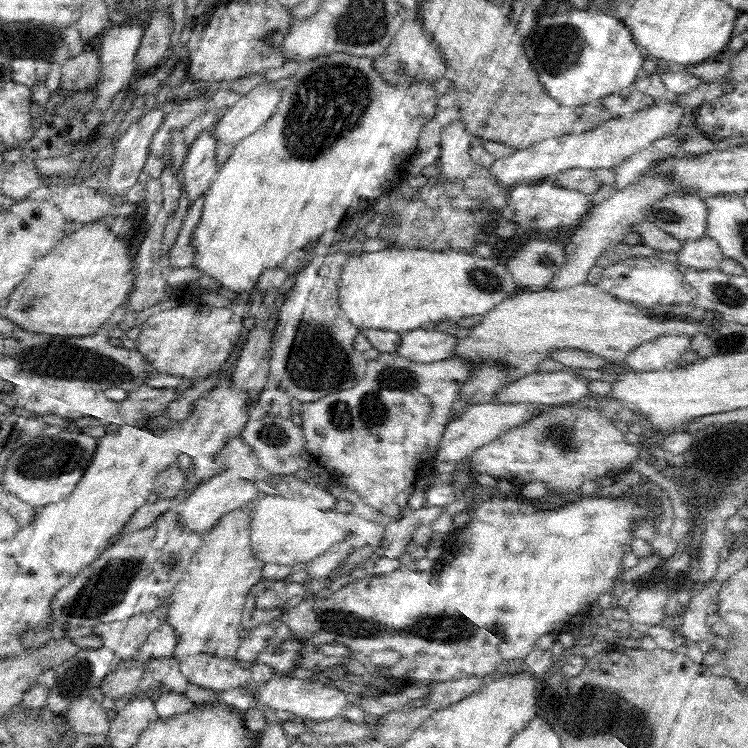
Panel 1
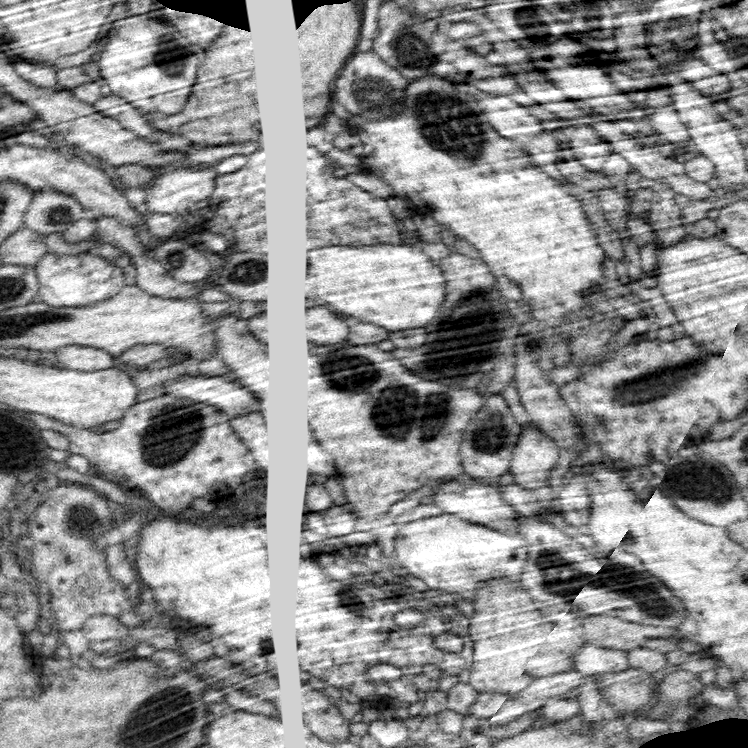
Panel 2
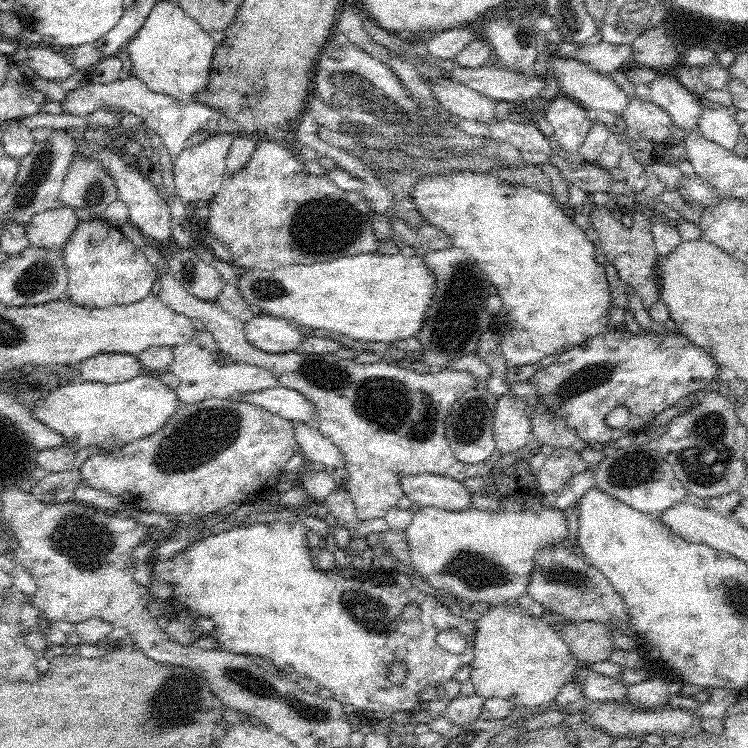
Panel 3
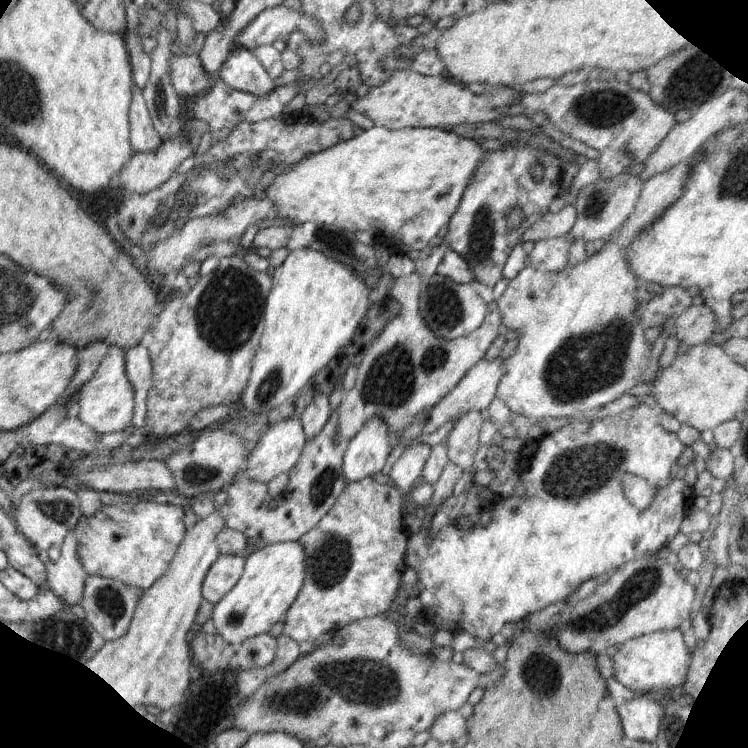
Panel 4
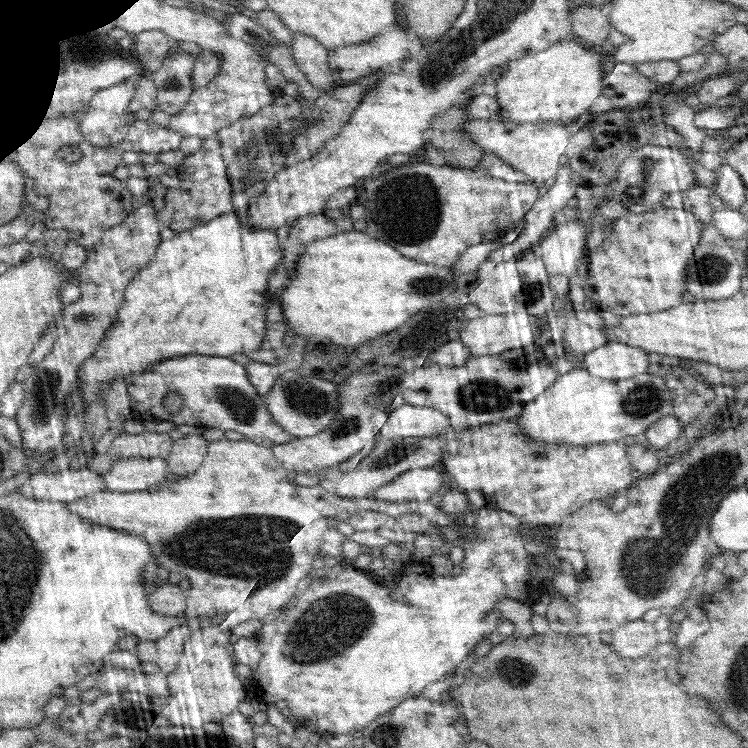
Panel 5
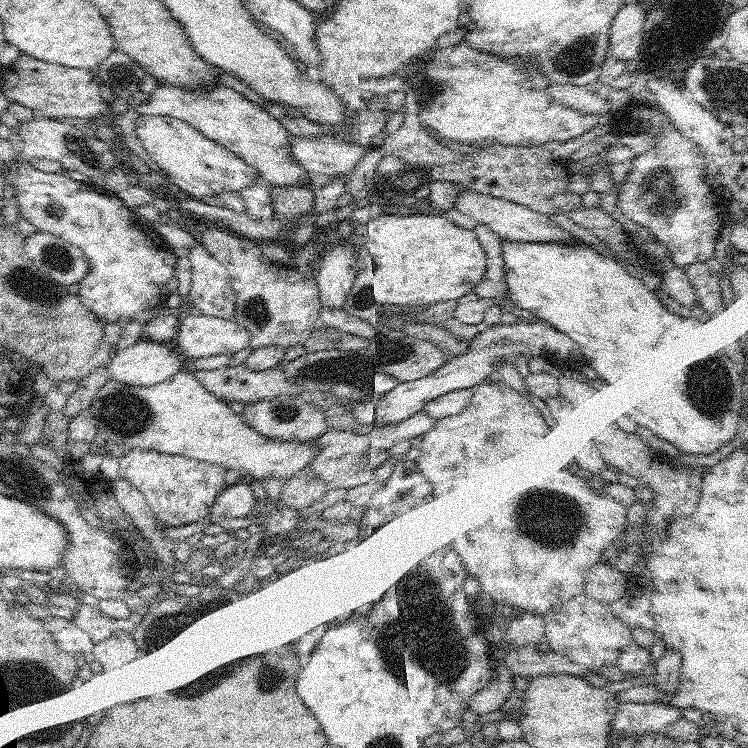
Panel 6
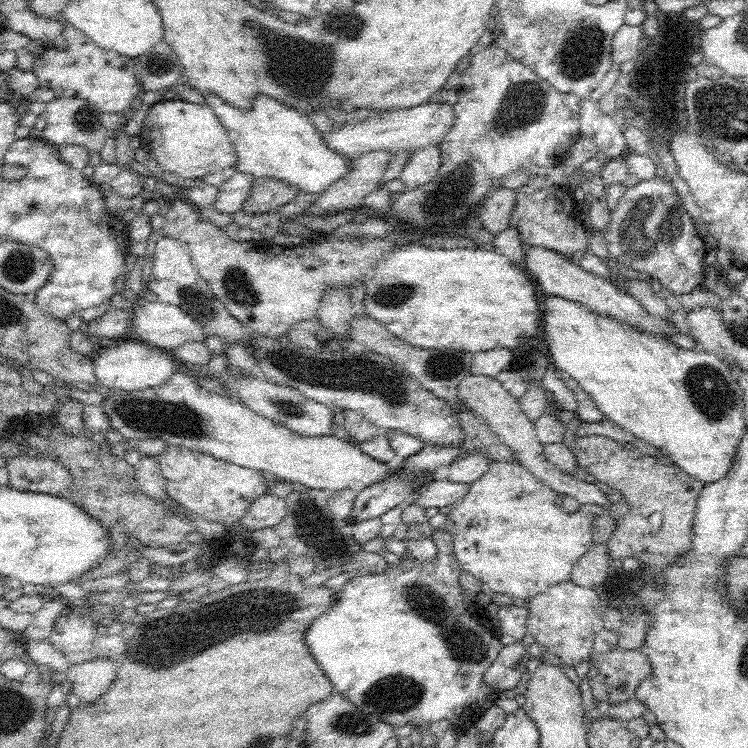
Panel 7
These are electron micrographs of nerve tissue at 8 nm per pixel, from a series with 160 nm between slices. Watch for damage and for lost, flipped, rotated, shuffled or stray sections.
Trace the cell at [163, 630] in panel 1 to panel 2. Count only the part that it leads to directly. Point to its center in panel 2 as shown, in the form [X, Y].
[592, 660]

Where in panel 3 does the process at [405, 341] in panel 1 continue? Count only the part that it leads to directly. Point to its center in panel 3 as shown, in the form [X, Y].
[269, 334]

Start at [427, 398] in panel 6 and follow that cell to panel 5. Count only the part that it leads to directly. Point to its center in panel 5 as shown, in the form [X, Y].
[216, 393]

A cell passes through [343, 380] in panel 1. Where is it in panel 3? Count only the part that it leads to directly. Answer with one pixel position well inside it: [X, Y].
[458, 318]

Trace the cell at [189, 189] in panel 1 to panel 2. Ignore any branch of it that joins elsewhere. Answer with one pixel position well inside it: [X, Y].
[590, 149]

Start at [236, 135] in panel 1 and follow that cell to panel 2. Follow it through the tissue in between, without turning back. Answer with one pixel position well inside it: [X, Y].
[510, 120]

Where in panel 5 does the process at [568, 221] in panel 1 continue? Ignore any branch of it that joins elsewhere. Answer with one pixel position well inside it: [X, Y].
[540, 152]

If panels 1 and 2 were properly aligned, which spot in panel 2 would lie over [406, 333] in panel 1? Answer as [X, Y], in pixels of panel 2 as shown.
[356, 322]

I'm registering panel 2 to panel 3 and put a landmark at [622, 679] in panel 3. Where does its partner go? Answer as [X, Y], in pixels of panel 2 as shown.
[647, 663]

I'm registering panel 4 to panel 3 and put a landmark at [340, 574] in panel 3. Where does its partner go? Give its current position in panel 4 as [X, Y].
[513, 498]

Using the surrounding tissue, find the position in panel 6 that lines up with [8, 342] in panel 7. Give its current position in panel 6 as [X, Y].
[44, 336]

